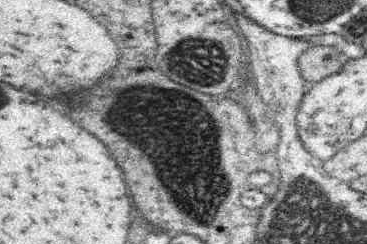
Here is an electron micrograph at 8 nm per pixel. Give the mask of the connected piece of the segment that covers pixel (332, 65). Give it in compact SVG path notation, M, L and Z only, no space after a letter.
M312 45L299 56L300 74L306 83L321 81L324 77L337 73L343 64L343 58L334 46Z

